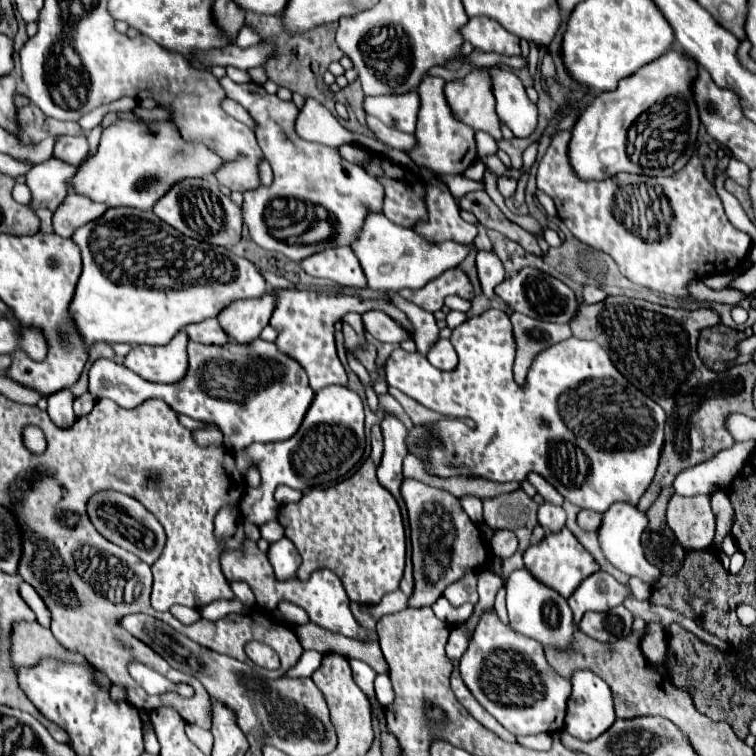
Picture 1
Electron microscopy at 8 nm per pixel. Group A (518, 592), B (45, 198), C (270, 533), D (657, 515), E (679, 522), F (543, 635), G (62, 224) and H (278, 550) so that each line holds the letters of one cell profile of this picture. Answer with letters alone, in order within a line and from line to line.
A F
B
C
D
E
G
H

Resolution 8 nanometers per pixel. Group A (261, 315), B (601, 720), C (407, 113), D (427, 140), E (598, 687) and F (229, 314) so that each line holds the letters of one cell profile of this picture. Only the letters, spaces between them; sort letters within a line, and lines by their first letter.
A F
B E
C
D

